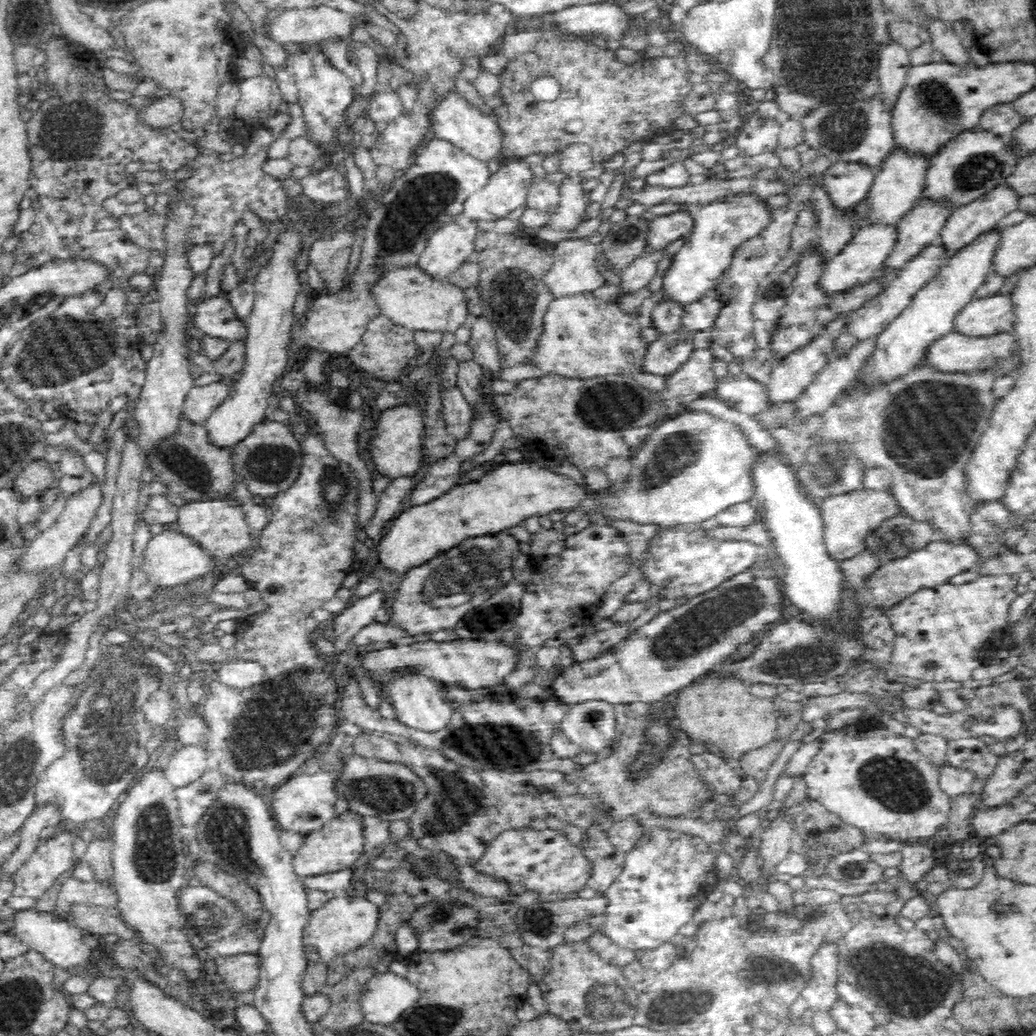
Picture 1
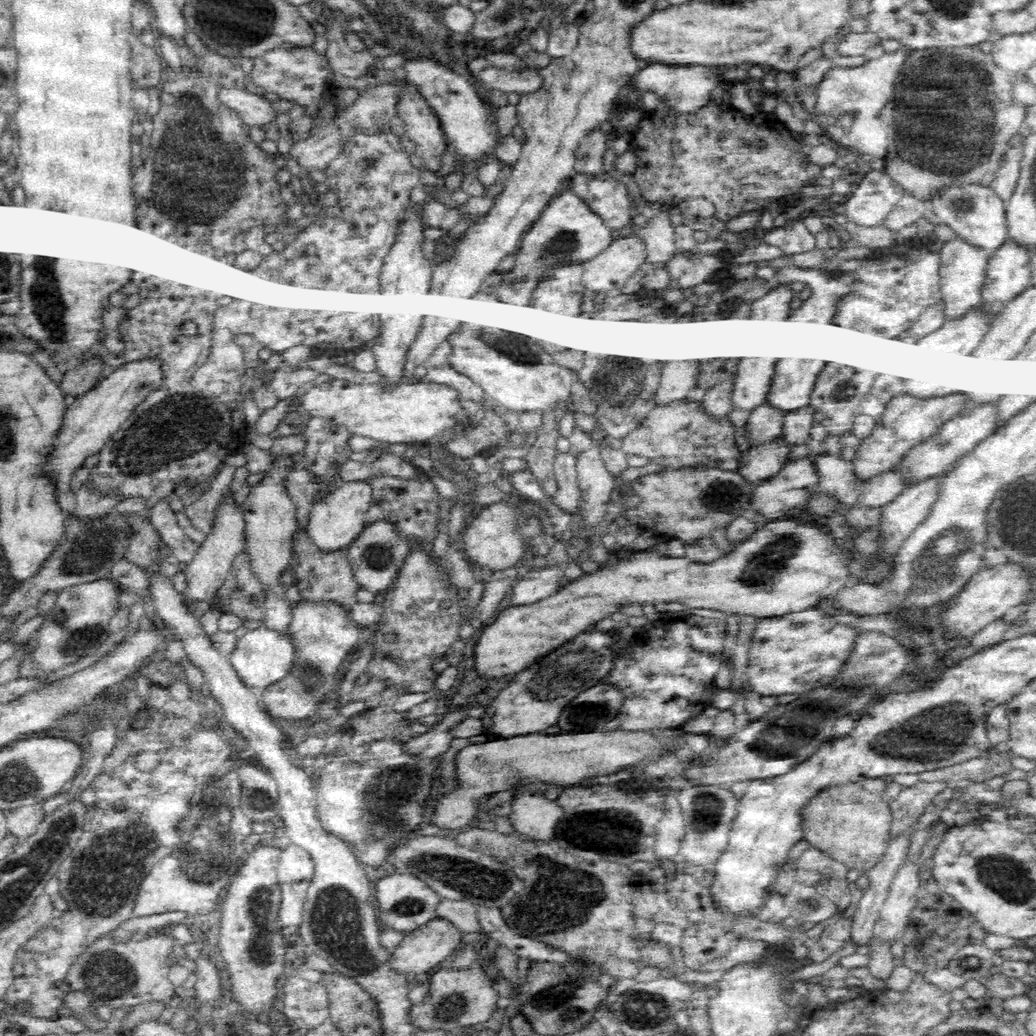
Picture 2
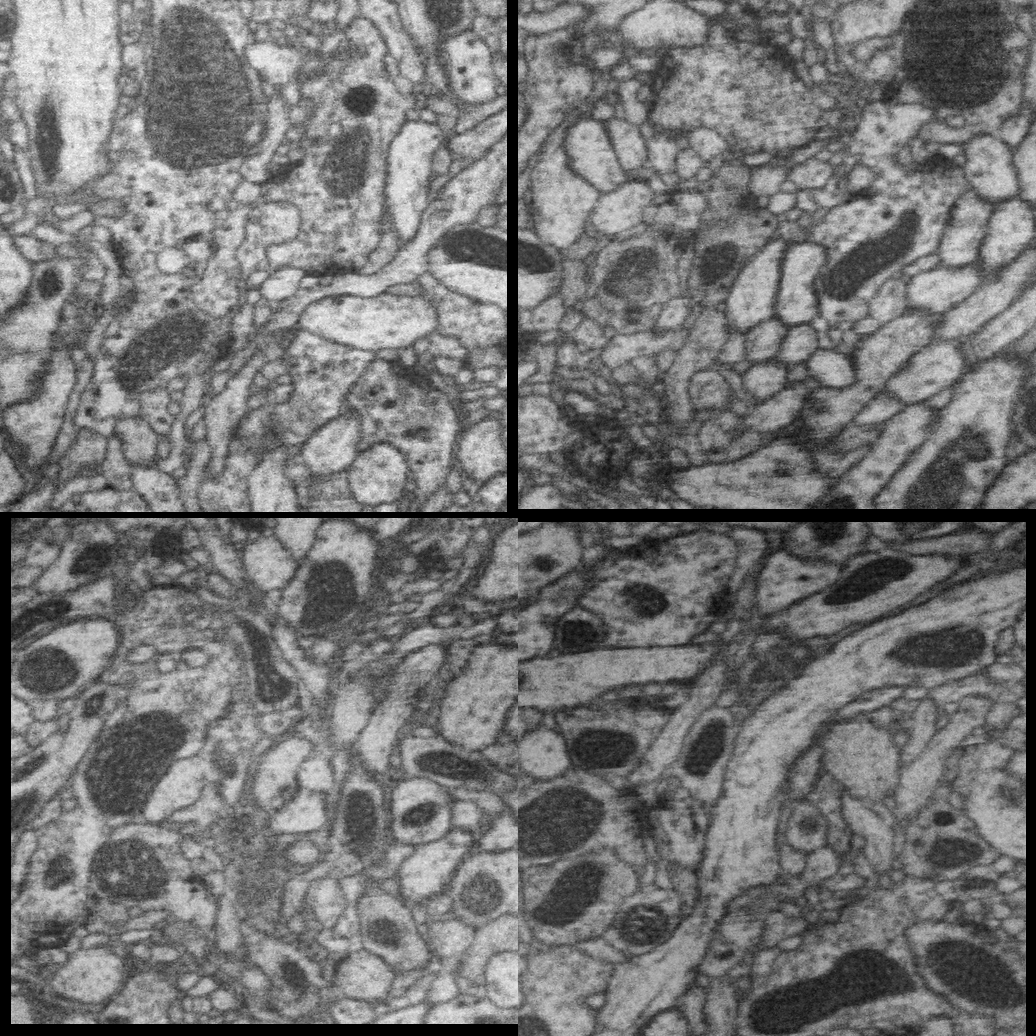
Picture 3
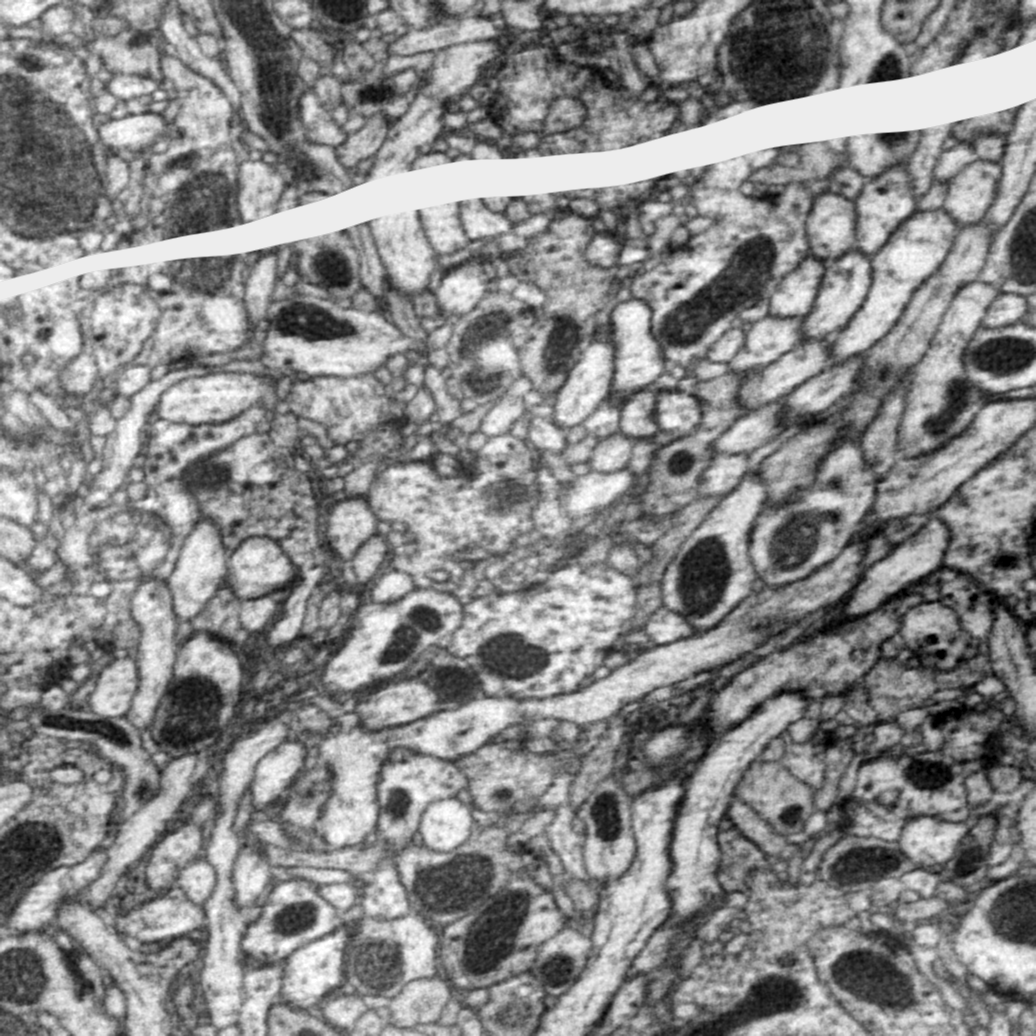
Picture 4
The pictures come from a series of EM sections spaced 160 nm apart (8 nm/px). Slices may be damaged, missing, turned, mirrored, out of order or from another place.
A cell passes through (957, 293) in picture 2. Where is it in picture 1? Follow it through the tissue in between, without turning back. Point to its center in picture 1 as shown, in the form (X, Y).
(847, 185)

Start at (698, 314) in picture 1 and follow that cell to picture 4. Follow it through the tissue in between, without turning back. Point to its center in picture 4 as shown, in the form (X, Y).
(638, 420)

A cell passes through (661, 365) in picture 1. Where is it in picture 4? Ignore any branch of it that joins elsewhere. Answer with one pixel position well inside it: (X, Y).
(612, 455)

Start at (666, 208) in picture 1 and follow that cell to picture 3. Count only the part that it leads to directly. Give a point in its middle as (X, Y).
(797, 305)

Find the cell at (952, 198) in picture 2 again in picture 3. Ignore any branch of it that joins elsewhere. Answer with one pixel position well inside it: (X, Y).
(989, 164)

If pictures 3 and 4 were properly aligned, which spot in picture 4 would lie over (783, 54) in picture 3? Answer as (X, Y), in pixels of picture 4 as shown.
(604, 69)

